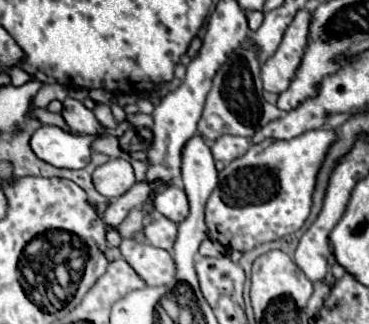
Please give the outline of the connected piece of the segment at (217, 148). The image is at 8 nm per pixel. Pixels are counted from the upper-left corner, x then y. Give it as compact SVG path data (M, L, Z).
M222 136L212 144L212 156L214 160L222 160L222 162L232 162L240 156L246 154L246 150L250 148L250 140L242 138L242 136Z

